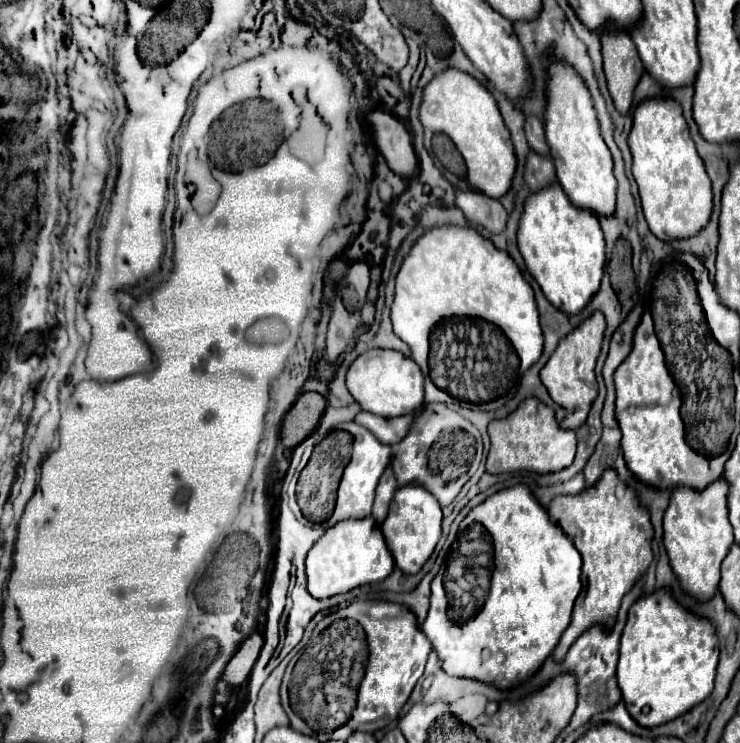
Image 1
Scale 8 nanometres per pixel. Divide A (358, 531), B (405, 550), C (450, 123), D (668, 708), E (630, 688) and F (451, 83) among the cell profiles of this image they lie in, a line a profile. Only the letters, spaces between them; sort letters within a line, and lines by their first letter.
A
B
C F
D E

